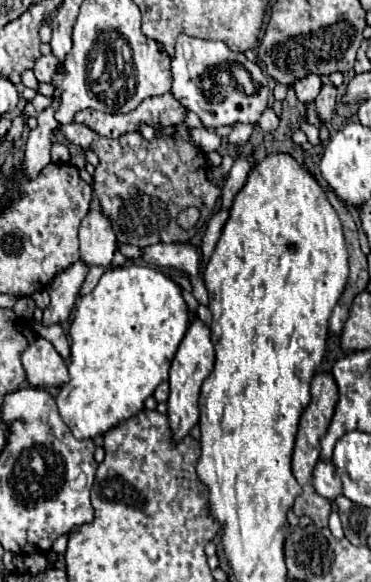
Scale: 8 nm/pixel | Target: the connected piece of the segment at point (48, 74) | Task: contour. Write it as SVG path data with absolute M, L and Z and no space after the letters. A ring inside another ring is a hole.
M50 53L50 55L42 55L42 57L36 61L36 65L34 65L36 79L38 79L38 81L46 81L46 83L52 81L52 75L56 73L56 69L58 69L58 61L56 61L56 57L54 57L52 53Z

